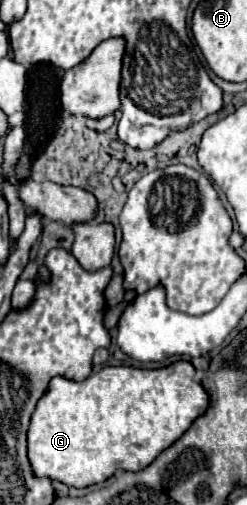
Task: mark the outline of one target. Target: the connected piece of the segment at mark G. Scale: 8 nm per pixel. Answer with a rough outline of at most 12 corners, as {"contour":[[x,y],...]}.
{"contour":[[195,368],[55,376],[31,416],[35,476],[143,470],[209,406]]}

